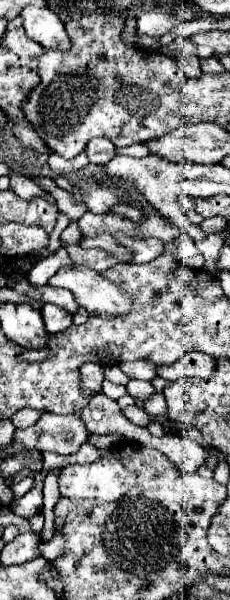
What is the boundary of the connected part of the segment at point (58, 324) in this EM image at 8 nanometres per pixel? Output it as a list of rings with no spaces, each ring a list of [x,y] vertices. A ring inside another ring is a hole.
[[[44,304],[40,314],[44,316],[44,324],[46,324],[44,328],[48,334],[58,334],[64,332],[68,326],[72,326],[72,316],[54,304]]]

